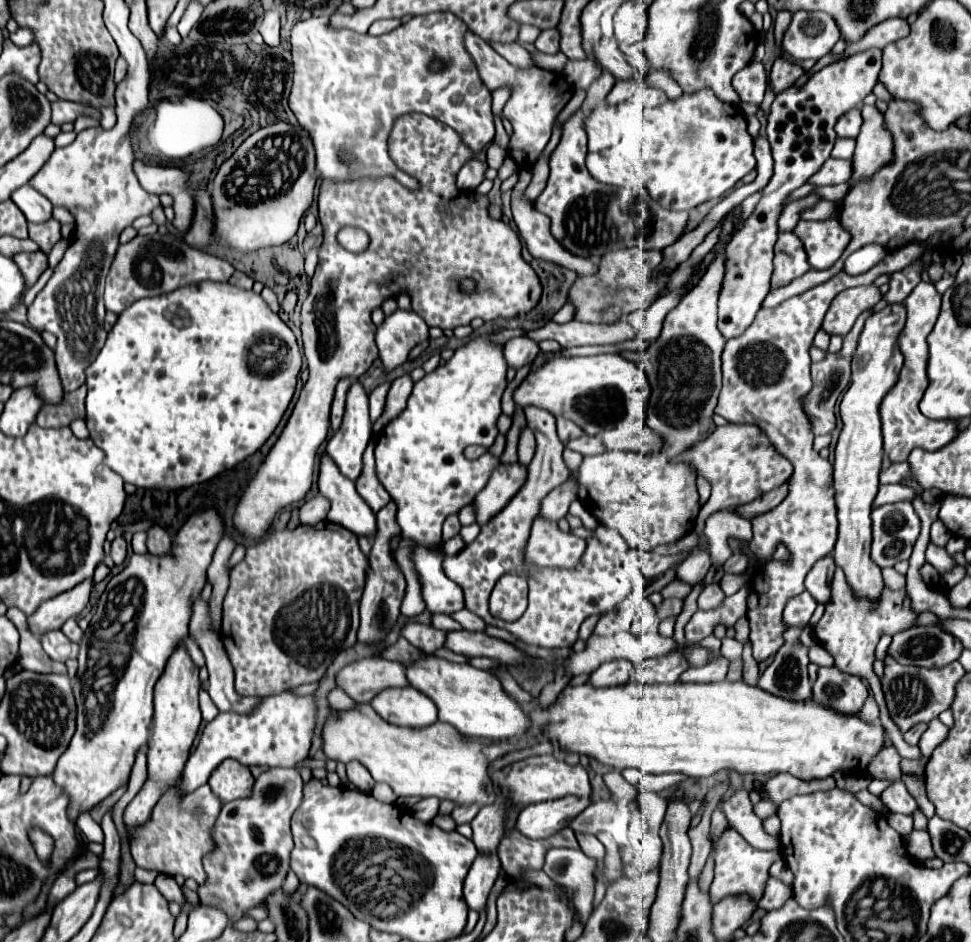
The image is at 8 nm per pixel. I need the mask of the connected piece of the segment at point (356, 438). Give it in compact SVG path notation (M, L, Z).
M354 383L354 387L348 391L342 427L326 443L326 455L350 481L356 481L362 473L362 455L370 437L372 421L368 413L368 395L360 383Z

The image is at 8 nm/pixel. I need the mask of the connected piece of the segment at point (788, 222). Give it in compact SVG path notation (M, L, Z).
M808 195L808 197L804 197L804 199L800 199L800 201L794 201L794 203L786 205L786 207L782 209L780 217L778 217L778 231L780 231L780 233L792 231L792 229L796 227L798 219L800 219L800 217L798 217L798 213L800 213L802 209L806 209L806 207L814 205L816 201L818 201L818 197L814 197L814 195Z

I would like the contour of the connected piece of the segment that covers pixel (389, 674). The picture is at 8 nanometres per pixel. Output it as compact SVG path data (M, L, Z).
M360 659L340 671L338 687L354 701L370 703L380 691L390 687L410 687L410 681L406 677L406 667L398 661Z

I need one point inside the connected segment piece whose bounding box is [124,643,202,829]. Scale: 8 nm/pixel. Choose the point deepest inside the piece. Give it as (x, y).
(177, 717)

